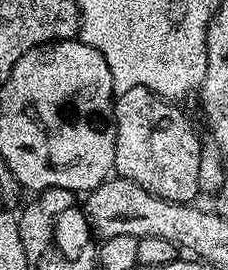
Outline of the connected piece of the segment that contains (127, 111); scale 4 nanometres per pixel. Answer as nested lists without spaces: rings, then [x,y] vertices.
[[[133,88],[127,92],[121,93],[115,99],[112,109],[112,123],[114,125],[114,172],[121,179],[131,180],[134,184],[139,184],[144,190],[148,190],[152,195],[159,196],[165,200],[170,200],[173,204],[189,204],[195,198],[194,195],[198,192],[198,179],[202,176],[202,144],[198,141],[198,136],[194,133],[192,125],[186,121],[186,116],[174,104],[169,104],[171,101],[165,96],[158,96],[152,90],[147,88]]]

